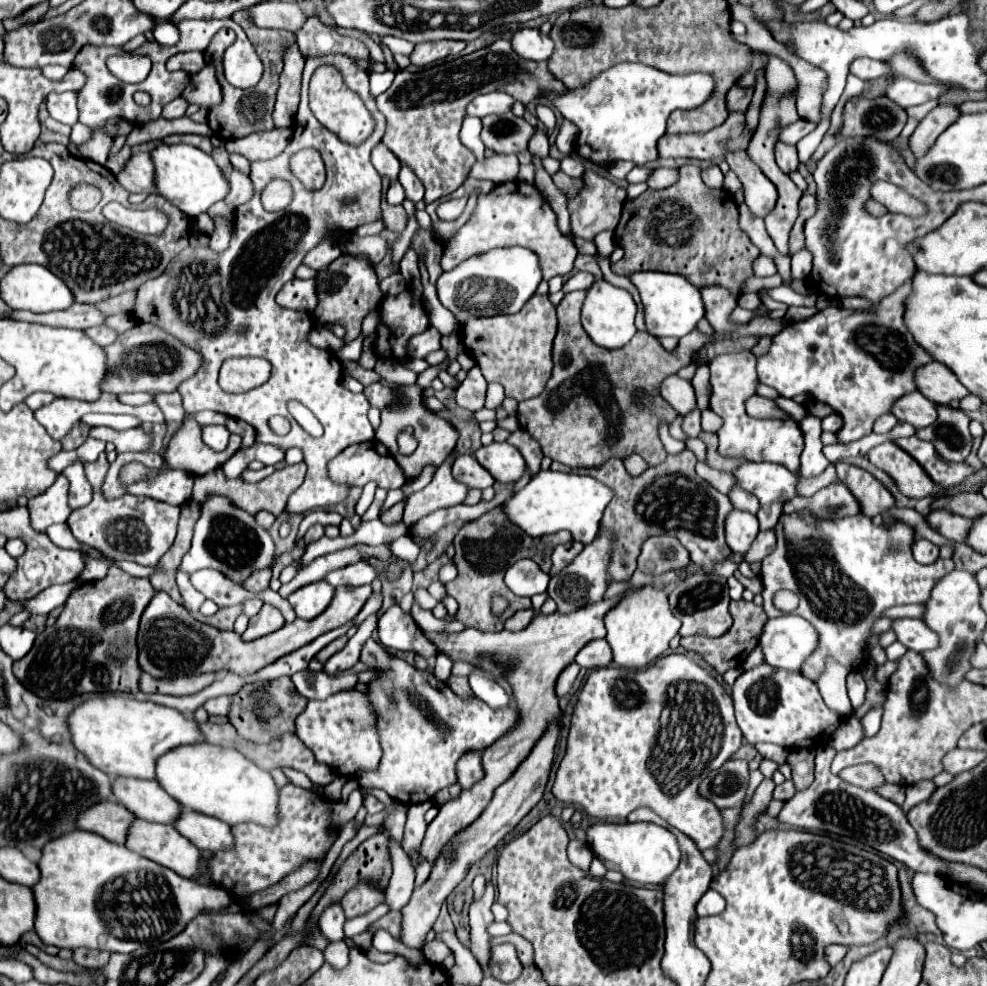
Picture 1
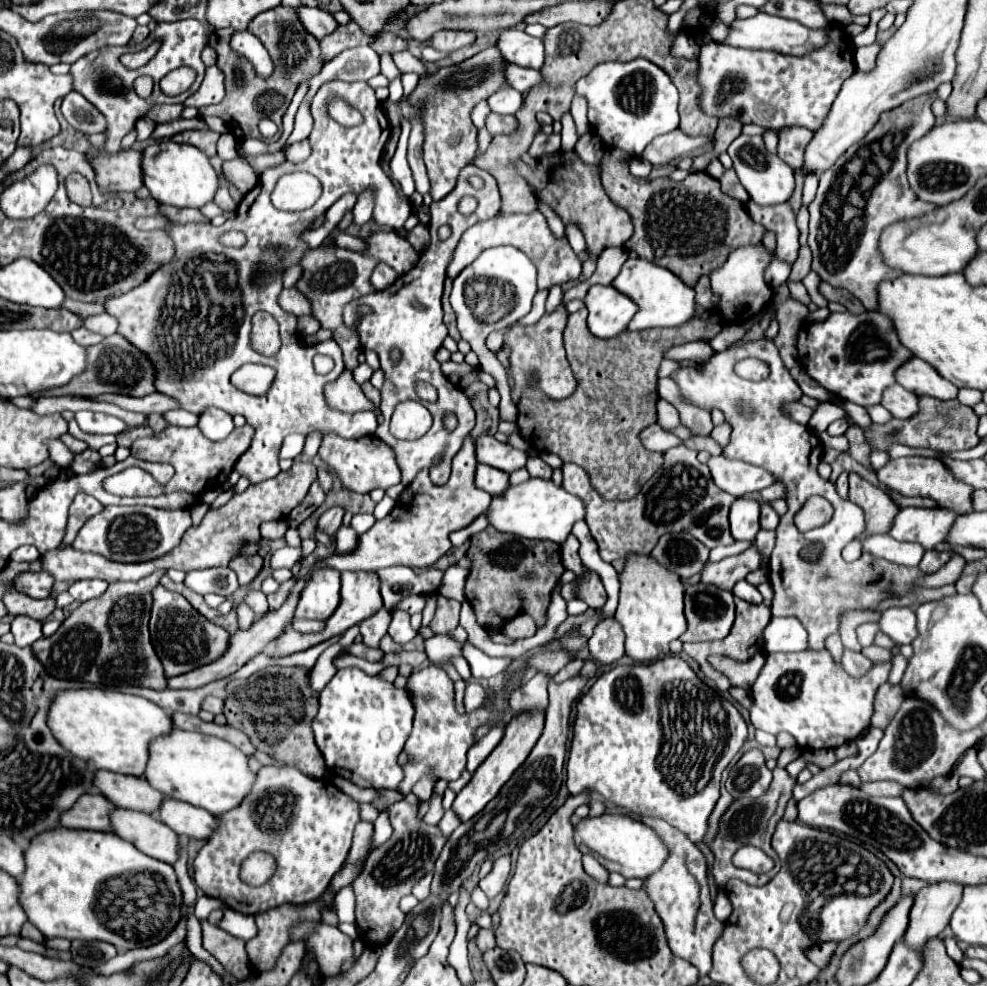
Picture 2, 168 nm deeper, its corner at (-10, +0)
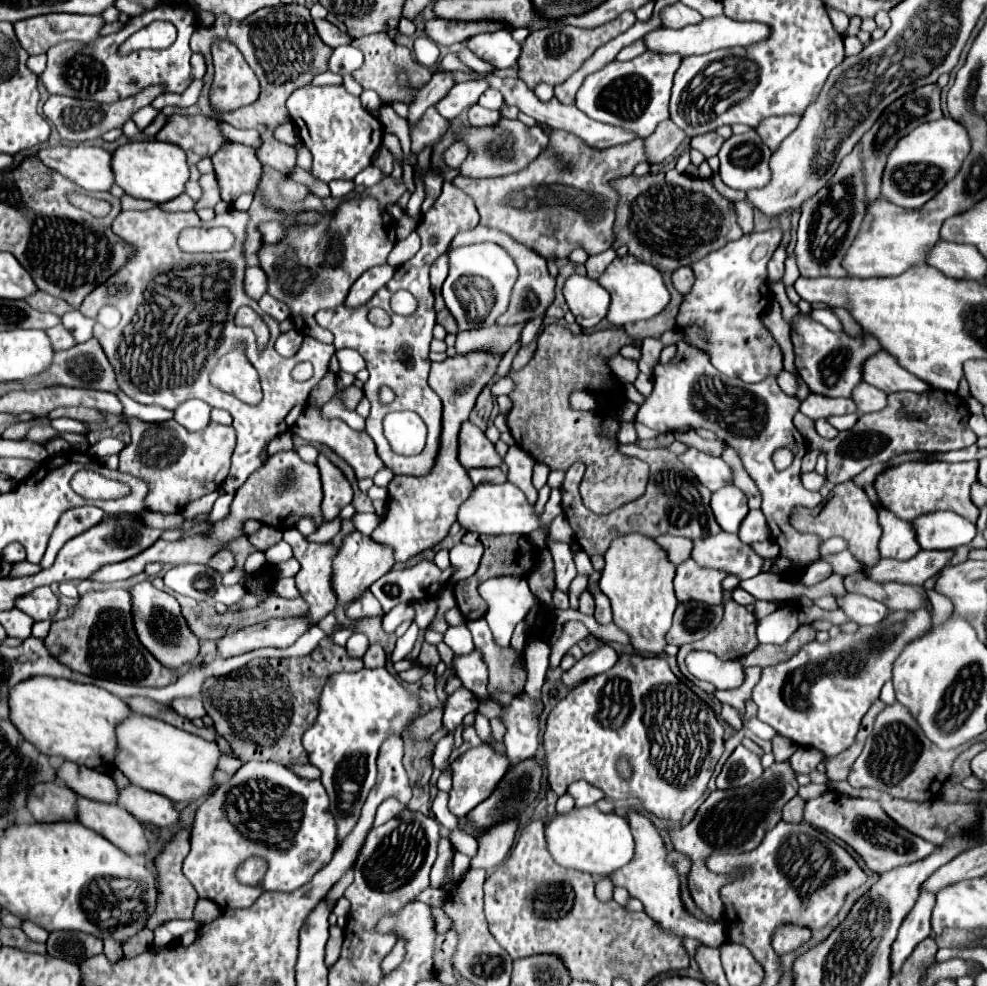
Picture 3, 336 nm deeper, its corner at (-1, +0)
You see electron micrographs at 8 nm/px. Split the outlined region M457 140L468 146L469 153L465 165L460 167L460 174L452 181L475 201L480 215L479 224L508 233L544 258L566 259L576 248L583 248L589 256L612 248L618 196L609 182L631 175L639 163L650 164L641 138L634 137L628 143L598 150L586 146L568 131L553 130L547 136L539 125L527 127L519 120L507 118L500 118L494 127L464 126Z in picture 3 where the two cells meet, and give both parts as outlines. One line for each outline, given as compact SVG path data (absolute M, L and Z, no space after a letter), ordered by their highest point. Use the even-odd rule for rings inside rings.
M500 118L494 127L463 127L457 140L468 146L465 165L460 175L474 178L491 178L510 175L527 167L548 145L548 136L539 125L527 127L519 120Z
M553 130L548 135L548 145L543 152L520 171L491 178L474 178L459 174L452 181L475 201L480 215L479 224L508 233L518 240L518 243L527 244L544 258L553 256L556 259L566 259L576 248L583 248L589 256L612 248L615 242L614 223L618 196L611 189L609 182L621 176L631 175L639 163L650 164L644 139L634 137L628 143L598 150L586 146L586 143L573 133Z

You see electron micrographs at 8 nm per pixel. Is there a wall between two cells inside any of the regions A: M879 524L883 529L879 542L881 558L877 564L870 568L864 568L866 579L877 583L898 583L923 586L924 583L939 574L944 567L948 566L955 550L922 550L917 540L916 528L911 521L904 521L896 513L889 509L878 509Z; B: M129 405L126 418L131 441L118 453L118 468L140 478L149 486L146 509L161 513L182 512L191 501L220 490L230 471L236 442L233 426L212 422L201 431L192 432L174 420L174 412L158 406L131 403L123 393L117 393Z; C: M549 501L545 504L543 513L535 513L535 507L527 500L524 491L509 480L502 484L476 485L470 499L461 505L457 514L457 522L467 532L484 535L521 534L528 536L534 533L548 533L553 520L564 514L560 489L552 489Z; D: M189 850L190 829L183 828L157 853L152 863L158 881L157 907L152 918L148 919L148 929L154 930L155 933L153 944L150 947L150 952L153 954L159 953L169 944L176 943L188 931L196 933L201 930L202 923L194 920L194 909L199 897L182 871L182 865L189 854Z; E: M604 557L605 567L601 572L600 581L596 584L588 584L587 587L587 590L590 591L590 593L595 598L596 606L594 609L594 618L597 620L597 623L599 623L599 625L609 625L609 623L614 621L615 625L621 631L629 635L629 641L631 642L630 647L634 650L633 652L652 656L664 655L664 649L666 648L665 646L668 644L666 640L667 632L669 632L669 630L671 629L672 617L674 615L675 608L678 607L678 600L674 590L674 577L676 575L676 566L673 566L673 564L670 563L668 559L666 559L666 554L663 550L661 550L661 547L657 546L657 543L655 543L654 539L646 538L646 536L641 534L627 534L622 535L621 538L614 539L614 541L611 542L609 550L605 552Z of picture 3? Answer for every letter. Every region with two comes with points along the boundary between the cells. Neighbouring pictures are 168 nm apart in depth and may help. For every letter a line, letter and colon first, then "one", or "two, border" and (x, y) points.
A: two, border (921, 550), (908, 559), (881, 558)
B: two, border (128, 417), (132, 416), (140, 420), (153, 422), (173, 419)
C: one
D: two, border (193, 918), (166, 920), (154, 930)
E: two, border (597, 583), (598, 588), (608, 598), (613, 620)

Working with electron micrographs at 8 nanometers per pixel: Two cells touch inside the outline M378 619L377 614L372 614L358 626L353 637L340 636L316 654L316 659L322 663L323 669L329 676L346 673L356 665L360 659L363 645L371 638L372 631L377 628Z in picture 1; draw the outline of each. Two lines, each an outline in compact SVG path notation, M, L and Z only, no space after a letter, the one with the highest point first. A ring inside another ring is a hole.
M372 614L367 617L367 619L358 626L356 634L348 639L346 646L328 659L327 663L323 665L323 669L325 669L325 672L327 672L329 676L346 673L350 671L350 668L356 665L356 662L360 659L363 645L371 638L372 631L377 628L378 619L379 616L377 614Z
M346 635L338 637L334 641L331 641L329 645L326 645L324 649L321 649L321 652L316 654L316 659L324 665L327 663L328 659L332 657L332 655L336 654L338 651L341 651L344 646L346 646L346 642L348 641L348 637Z

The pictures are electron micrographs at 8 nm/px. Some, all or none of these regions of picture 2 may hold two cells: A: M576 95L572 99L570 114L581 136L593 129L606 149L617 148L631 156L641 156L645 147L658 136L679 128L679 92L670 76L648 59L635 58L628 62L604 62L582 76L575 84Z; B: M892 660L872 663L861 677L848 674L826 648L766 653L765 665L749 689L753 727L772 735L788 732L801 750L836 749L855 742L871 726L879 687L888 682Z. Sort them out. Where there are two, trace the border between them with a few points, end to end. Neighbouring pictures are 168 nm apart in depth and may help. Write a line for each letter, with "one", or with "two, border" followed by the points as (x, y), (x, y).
A: two, border (576, 94), (586, 99), (586, 117), (592, 128)
B: one

